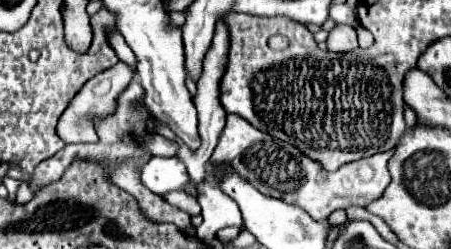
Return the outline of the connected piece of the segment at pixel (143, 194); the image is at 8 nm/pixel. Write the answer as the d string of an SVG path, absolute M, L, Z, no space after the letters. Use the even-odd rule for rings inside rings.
M133 77L133 81L129 83L129 87L123 91L123 95L117 99L117 111L107 117L97 121L97 133L99 133L99 143L93 145L65 145L57 155L41 161L35 171L29 175L29 187L31 191L39 191L41 187L47 187L49 183L55 183L55 179L61 177L61 173L75 161L75 159L89 159L91 163L99 163L103 165L103 169L107 169L109 173L109 181L125 191L129 191L129 195L133 195L137 199L137 205L141 209L141 213L147 215L147 219L155 221L155 223L175 223L179 229L189 229L191 227L191 217L187 213L183 213L177 207L171 207L163 197L153 195L143 183L141 183L141 167L145 165L145 161L151 159L151 153L141 145L141 141L149 141L149 137L157 131L157 119L153 115L149 115L147 107L145 107L145 89L141 87L139 79Z

